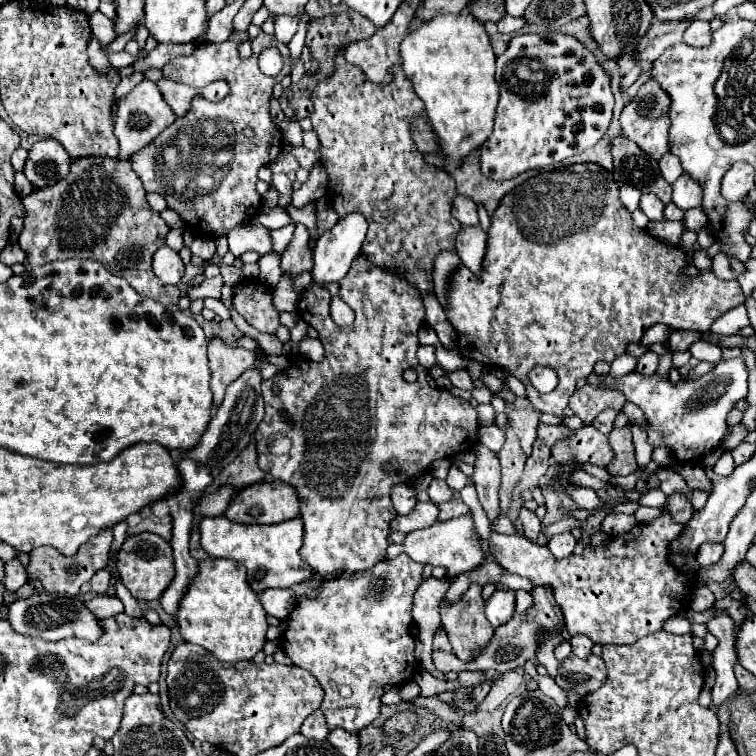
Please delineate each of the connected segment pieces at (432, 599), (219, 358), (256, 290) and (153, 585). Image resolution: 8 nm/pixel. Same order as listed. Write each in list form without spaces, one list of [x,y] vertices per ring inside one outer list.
[[[432,575],[424,580],[424,584],[416,590],[414,594],[414,622],[418,624],[418,636],[416,636],[416,658],[422,668],[426,668],[433,676],[445,679],[445,675],[434,670],[432,664],[432,638],[434,632],[440,628],[440,614],[438,606],[440,600],[444,598],[446,590],[453,584],[450,576],[445,576],[443,580],[434,578]]]
[[[214,336],[208,342],[208,360],[210,360],[210,368],[212,368],[210,388],[214,392],[214,408],[224,398],[224,390],[228,388],[228,384],[232,384],[236,378],[240,378],[240,374],[244,374],[244,370],[248,370],[248,366],[260,366],[264,380],[278,374],[276,366],[258,362],[258,356],[254,352],[250,352],[250,350],[242,352],[236,346],[226,344],[220,336]]]
[[[244,280],[234,288],[234,310],[260,332],[274,334],[280,326],[278,312],[272,308],[270,288],[258,280]]]
[[[142,532],[142,534],[128,536],[124,540],[120,552],[118,552],[116,566],[118,566],[118,574],[120,574],[122,584],[140,602],[158,600],[162,596],[162,592],[168,588],[170,580],[174,578],[172,548],[166,540],[162,540],[158,534],[152,534],[152,532]]]

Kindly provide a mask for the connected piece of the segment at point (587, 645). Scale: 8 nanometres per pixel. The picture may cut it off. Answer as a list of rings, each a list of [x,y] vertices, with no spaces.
[[[578,634],[578,636],[572,636],[570,640],[570,646],[572,646],[572,652],[578,656],[578,658],[586,658],[590,654],[590,648],[592,648],[592,640],[584,634]]]

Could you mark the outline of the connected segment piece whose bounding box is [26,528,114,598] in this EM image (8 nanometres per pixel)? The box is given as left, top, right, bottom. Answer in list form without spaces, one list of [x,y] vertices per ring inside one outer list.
[[[112,528],[100,532],[98,536],[92,536],[84,546],[80,546],[80,550],[74,556],[62,556],[56,548],[50,546],[42,546],[32,550],[30,556],[30,564],[26,566],[28,578],[36,578],[44,590],[48,594],[68,594],[68,596],[78,596],[80,594],[80,586],[86,584],[98,570],[108,566],[108,554],[110,554],[110,546],[112,546]]]

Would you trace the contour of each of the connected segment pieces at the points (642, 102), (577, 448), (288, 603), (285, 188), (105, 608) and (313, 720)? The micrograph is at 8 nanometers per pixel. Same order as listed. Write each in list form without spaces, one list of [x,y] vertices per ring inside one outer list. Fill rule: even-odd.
[[[648,80],[638,90],[636,98],[630,104],[626,104],[626,108],[622,110],[620,124],[622,124],[622,134],[626,138],[636,142],[654,160],[660,160],[668,152],[668,128],[670,128],[668,94],[664,94],[664,90],[654,80]]]
[[[582,426],[580,430],[574,430],[570,436],[560,438],[552,446],[554,462],[568,462],[568,458],[576,458],[576,462],[606,466],[612,460],[608,436],[600,434],[594,426]]]
[[[264,590],[264,594],[260,594],[260,602],[268,616],[282,620],[294,610],[298,600],[292,590]]]
[[[276,174],[276,176],[272,178],[272,182],[274,182],[274,188],[276,188],[280,194],[290,194],[290,192],[292,192],[292,182],[288,180],[286,174]]]
[[[94,596],[92,600],[86,600],[84,606],[88,606],[88,610],[92,610],[92,614],[96,614],[96,618],[110,618],[118,612],[124,612],[124,606],[118,598],[108,598],[108,596]]]
[[[320,710],[312,712],[312,714],[306,718],[306,722],[302,724],[300,734],[304,734],[306,738],[312,738],[312,740],[324,740],[324,738],[330,734],[330,728],[328,728],[328,724],[326,724],[324,714],[320,714]]]

